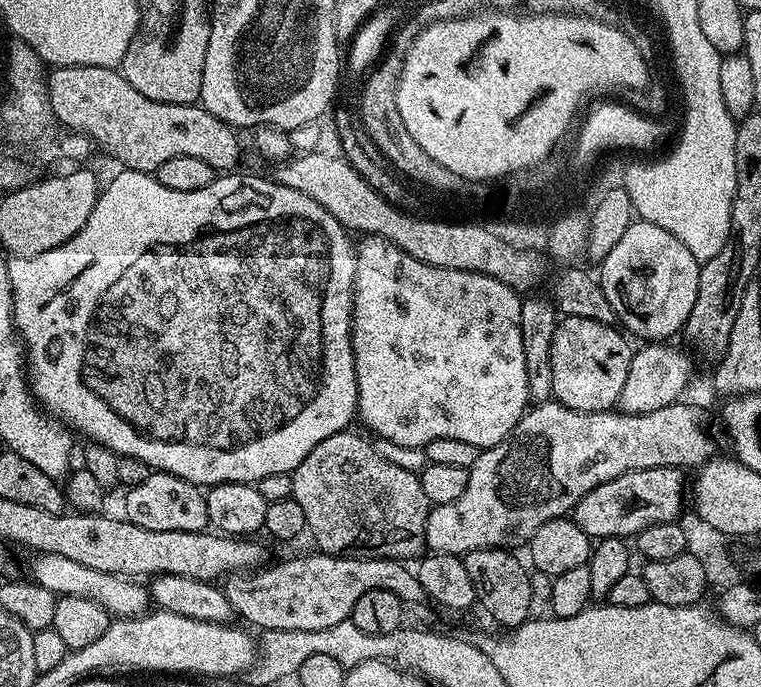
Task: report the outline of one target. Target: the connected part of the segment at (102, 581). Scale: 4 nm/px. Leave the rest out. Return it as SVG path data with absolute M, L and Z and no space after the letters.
M41 552L32 556L31 579L35 583L46 586L46 590L56 593L57 597L77 596L93 600L98 606L105 608L113 617L142 616L150 608L150 592L143 583L126 576L106 574L102 570L90 570L90 566L82 566L79 562L70 562L70 558L62 558L62 554Z

